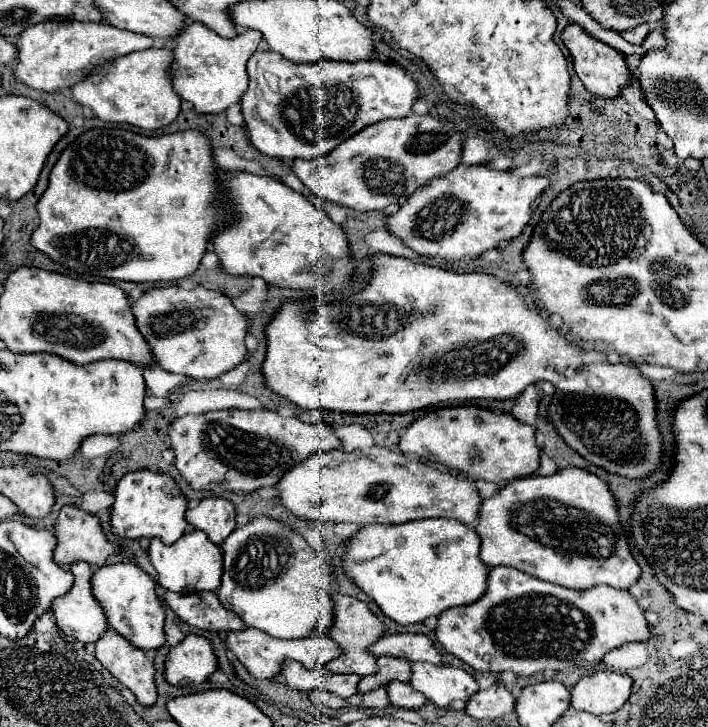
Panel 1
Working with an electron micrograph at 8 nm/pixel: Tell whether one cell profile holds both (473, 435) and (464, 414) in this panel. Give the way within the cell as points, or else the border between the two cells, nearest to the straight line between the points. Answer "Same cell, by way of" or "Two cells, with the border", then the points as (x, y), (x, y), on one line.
Same cell, by way of (465, 425)

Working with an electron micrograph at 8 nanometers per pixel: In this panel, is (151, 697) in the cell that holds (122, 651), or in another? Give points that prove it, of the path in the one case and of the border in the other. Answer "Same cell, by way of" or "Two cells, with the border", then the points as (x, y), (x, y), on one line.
Same cell, by way of (139, 690)

